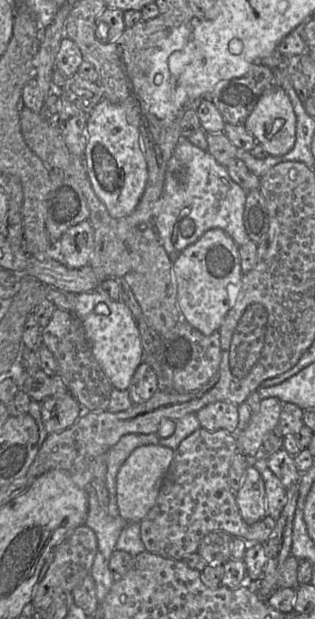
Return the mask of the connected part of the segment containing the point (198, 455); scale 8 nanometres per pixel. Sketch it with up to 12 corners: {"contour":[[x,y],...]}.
{"contour":[[200,427],[174,451],[140,522],[145,551],[183,560],[223,531],[264,544],[241,517],[235,435]]}

